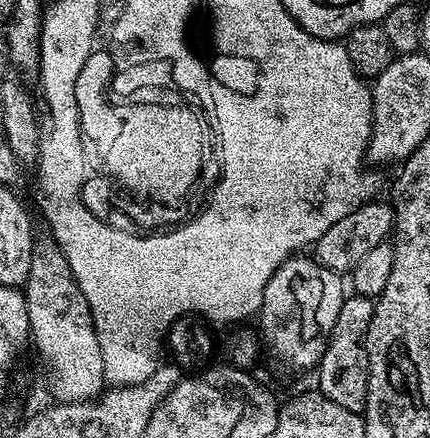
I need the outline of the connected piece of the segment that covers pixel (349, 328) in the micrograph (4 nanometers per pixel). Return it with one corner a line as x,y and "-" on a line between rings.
350,294
345,297
340,306
340,318
336,318
336,326
330,335
328,346
318,363
317,387
336,406
344,406
344,410
352,410
359,414
366,410
366,383
370,373
366,366
366,331
372,322
374,300
368,296

